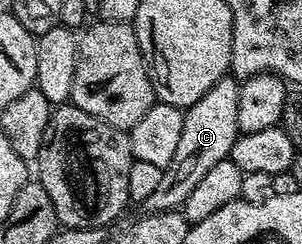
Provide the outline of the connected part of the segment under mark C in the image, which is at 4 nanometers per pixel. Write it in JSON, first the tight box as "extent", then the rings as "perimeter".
{"extent":[143,77,239,212],"perimeter":[[[232,77],[215,81],[215,85],[211,89],[207,89],[207,93],[203,93],[203,97],[199,97],[199,101],[195,101],[195,105],[187,108],[183,117],[183,134],[180,135],[179,145],[175,148],[175,157],[171,157],[169,166],[164,168],[163,181],[159,181],[155,193],[151,197],[147,197],[147,201],[143,205],[146,212],[175,211],[184,208],[187,197],[191,197],[191,189],[195,189],[195,185],[199,185],[199,180],[212,167],[219,165],[219,161],[230,158],[232,146],[235,145],[239,136],[237,129],[238,117],[239,83],[238,80]]]}

